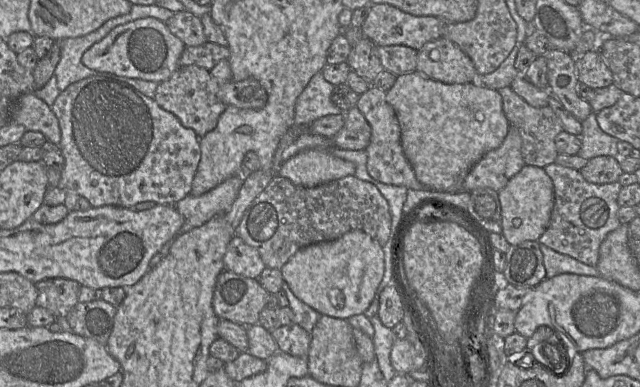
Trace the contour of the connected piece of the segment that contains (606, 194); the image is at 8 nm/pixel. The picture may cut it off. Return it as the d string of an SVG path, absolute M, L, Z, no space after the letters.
M551 163L543 168L554 186L554 206L551 219L539 243L595 267L599 249L606 236L620 225L618 219L619 182L594 184L586 181L579 170Z

